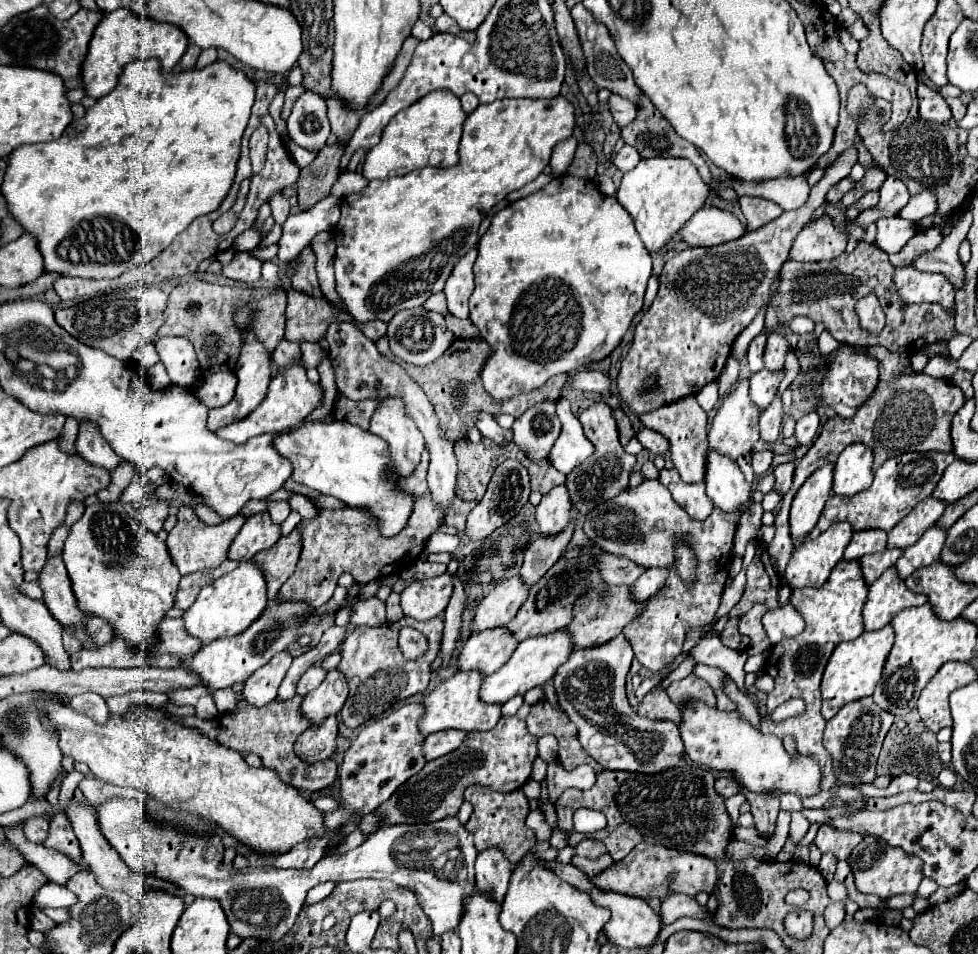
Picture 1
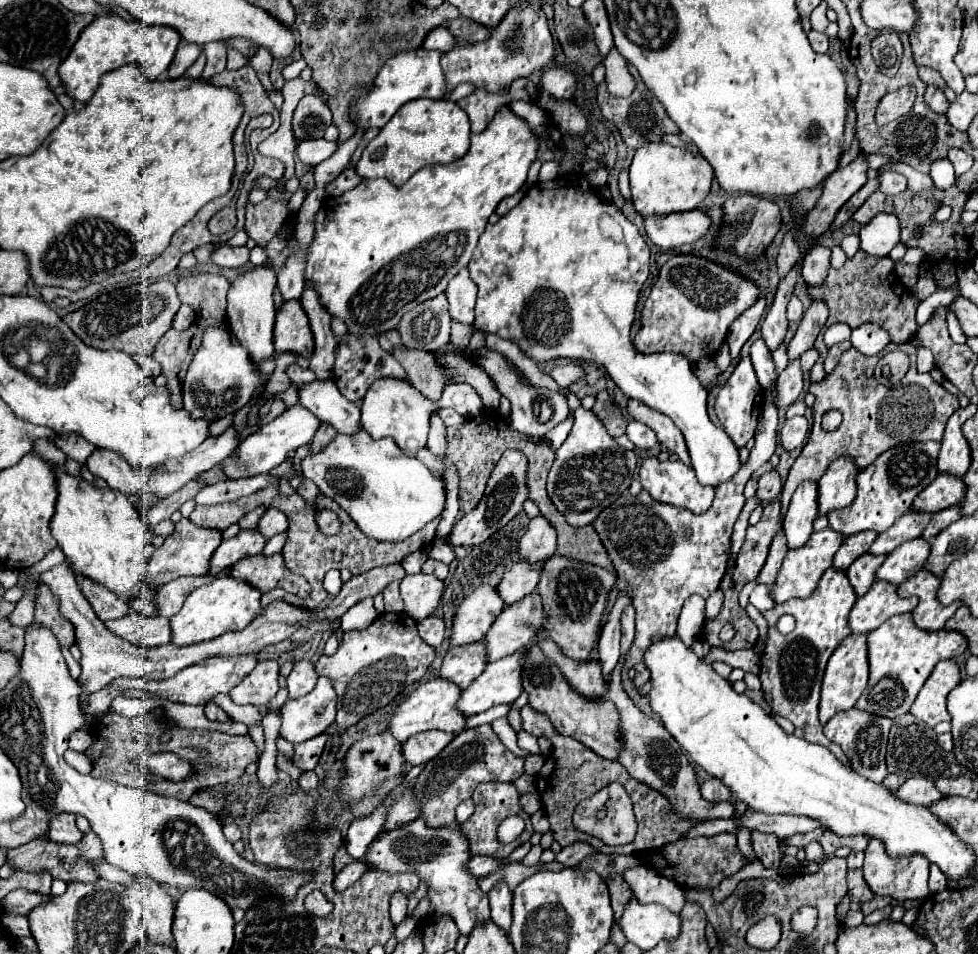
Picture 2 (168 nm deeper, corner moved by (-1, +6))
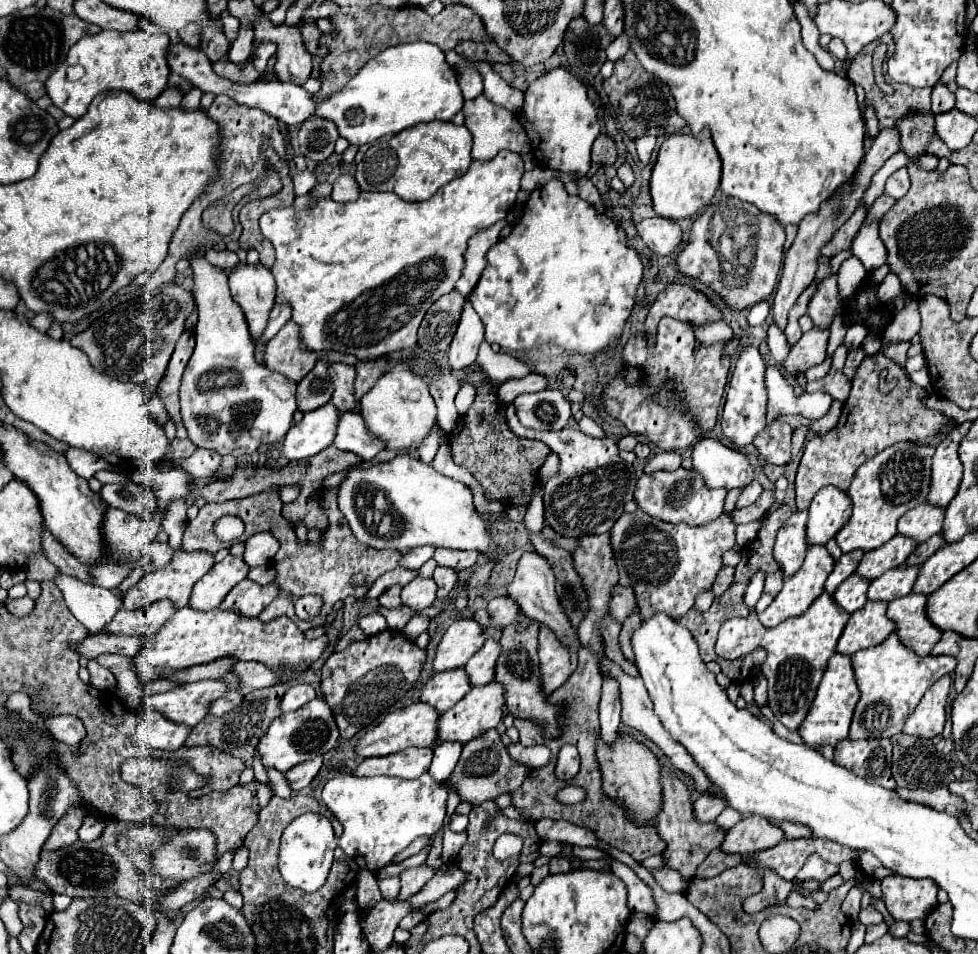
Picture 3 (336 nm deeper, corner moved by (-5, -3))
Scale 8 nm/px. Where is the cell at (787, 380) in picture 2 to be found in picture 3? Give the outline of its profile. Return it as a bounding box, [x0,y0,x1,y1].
[785,328,829,395]

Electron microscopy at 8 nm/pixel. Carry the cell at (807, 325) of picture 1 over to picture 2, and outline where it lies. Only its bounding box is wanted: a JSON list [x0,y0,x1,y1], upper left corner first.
[787,297,803,321]

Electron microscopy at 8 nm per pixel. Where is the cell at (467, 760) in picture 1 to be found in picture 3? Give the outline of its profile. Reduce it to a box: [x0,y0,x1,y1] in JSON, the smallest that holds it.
[445,730,531,806]

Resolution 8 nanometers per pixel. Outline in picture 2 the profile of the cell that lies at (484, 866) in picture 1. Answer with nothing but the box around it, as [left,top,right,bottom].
[489,883,513,935]

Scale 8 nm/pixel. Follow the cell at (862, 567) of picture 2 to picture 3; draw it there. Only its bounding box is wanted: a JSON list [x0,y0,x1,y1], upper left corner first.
[833,572,869,614]

